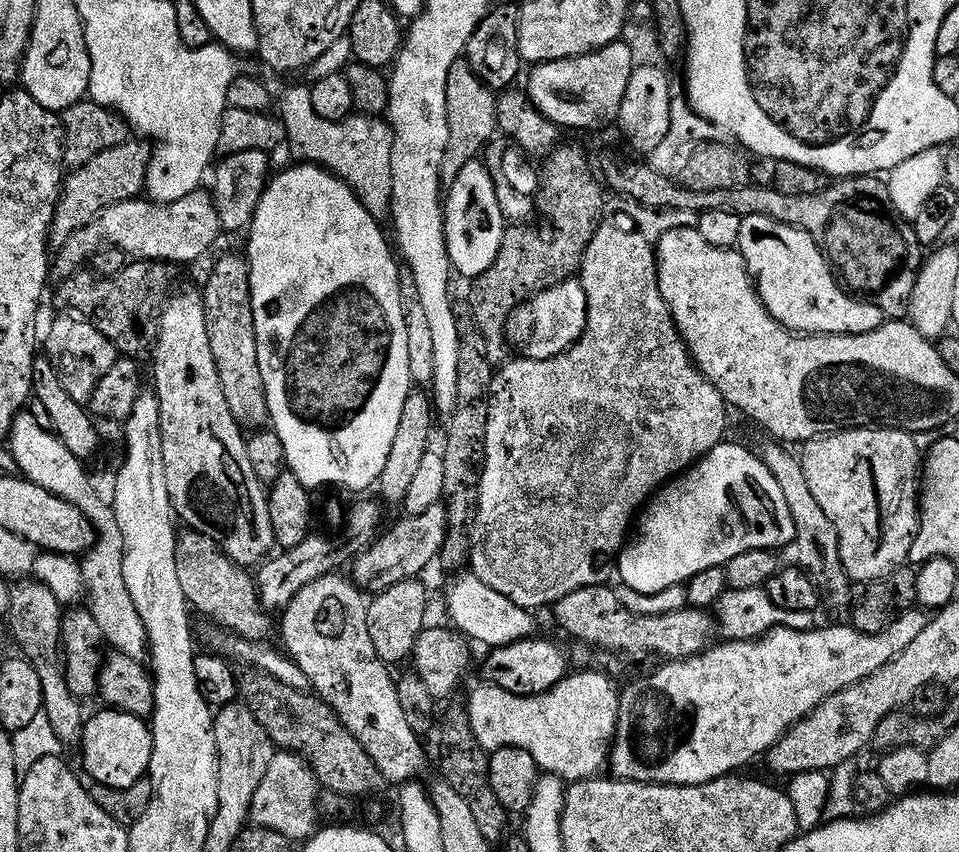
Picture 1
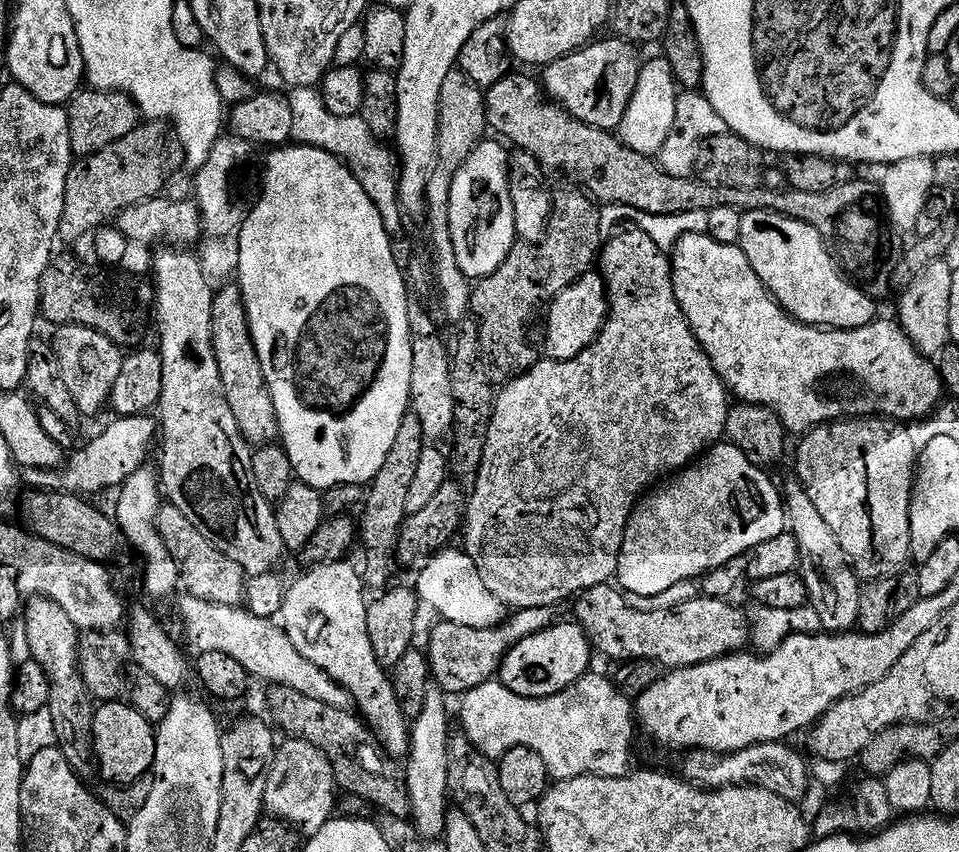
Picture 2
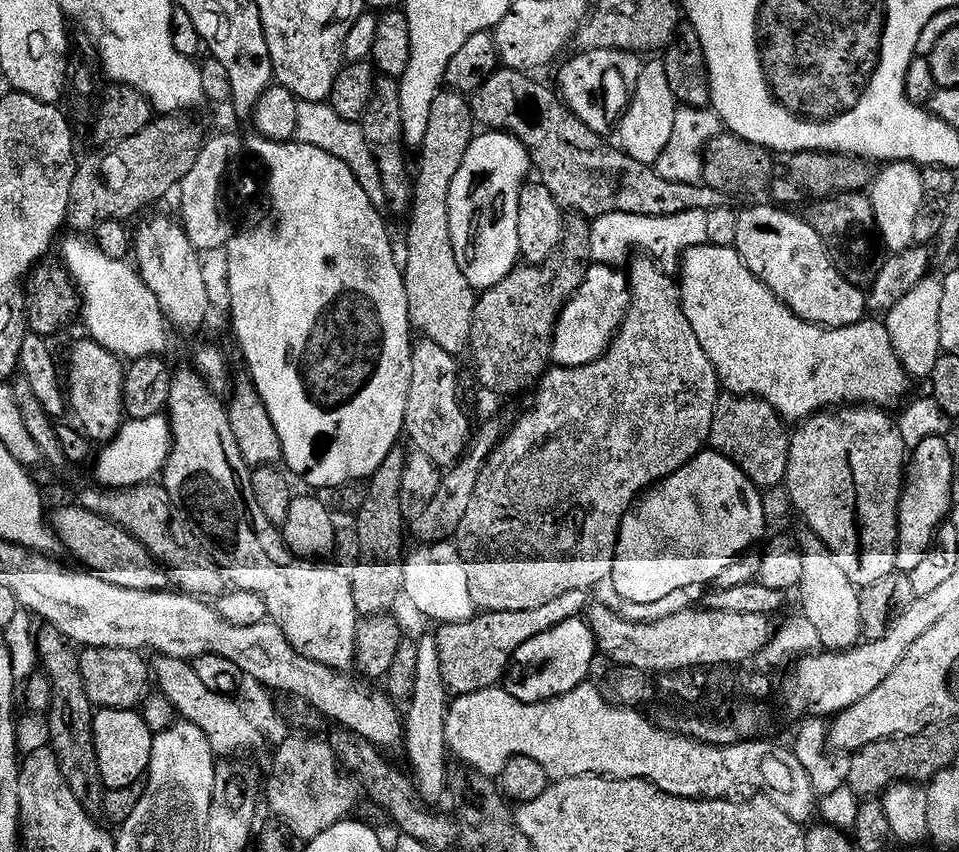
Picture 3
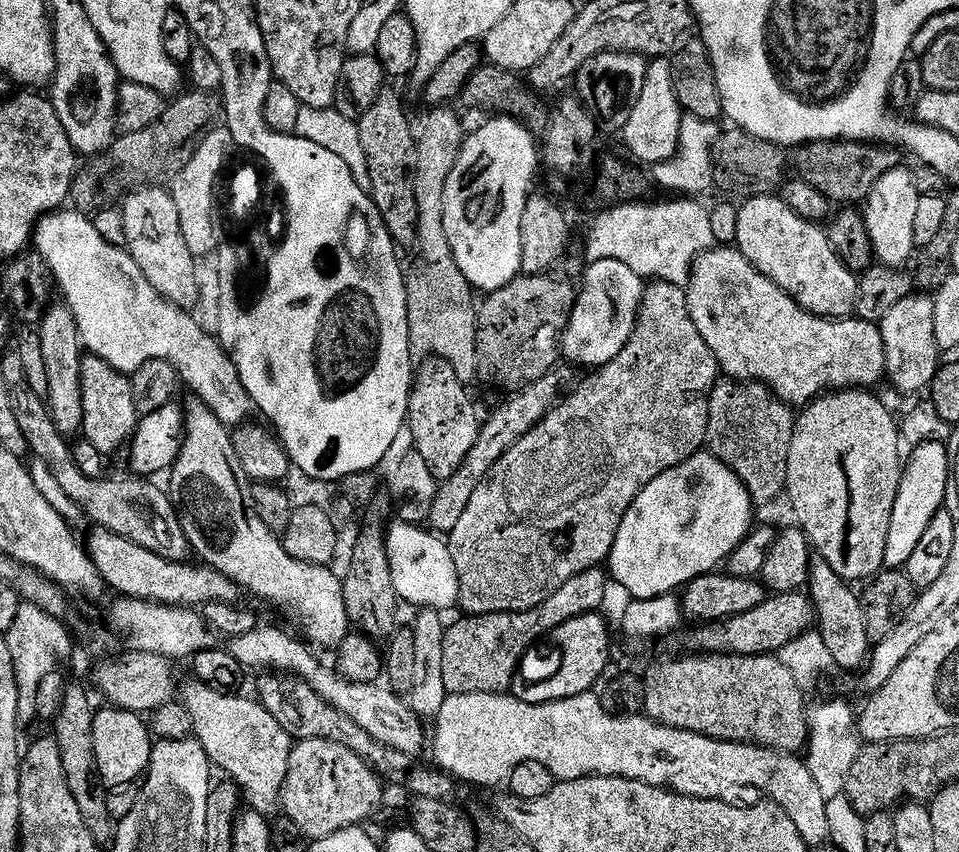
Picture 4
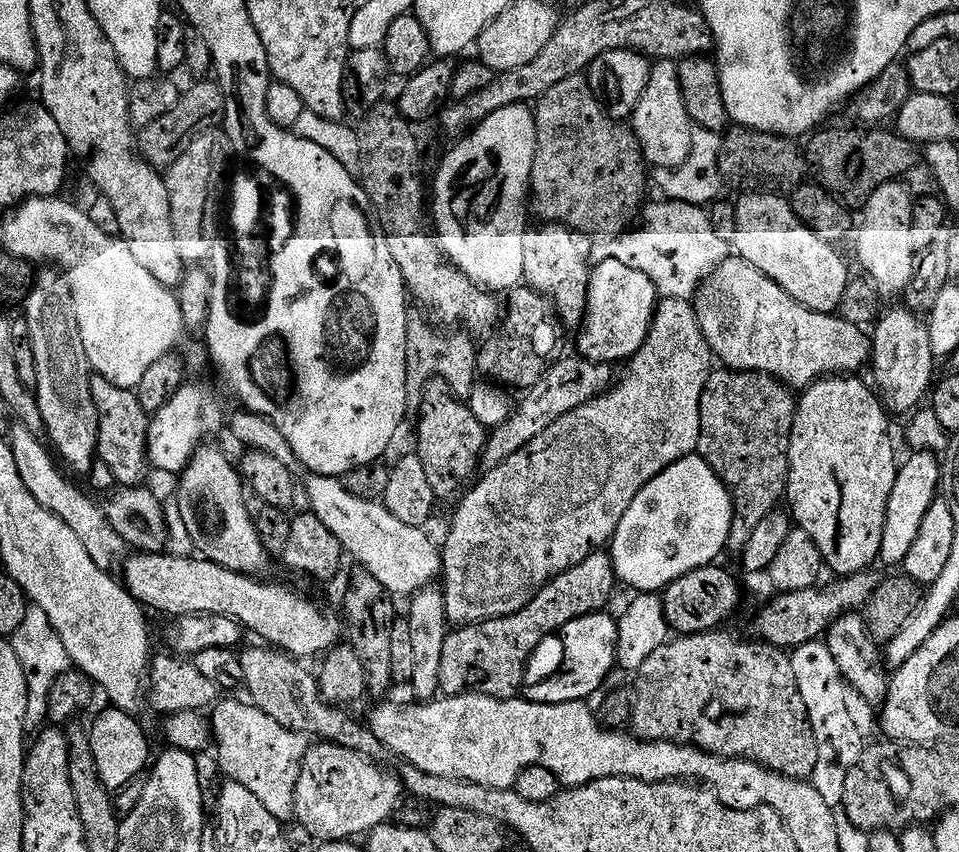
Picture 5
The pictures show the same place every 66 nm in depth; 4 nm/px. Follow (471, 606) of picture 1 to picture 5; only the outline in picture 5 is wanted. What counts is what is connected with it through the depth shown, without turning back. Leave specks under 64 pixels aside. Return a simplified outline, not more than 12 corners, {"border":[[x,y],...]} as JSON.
{"border":[[343,479],[303,481],[307,507],[393,597],[442,572],[425,529]]}

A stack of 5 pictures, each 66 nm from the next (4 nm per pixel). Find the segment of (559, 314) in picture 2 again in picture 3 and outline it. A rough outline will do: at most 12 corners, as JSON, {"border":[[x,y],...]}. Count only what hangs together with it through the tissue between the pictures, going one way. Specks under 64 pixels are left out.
{"border":[[592,264],[560,311],[551,363],[602,358],[628,317],[619,267]]}

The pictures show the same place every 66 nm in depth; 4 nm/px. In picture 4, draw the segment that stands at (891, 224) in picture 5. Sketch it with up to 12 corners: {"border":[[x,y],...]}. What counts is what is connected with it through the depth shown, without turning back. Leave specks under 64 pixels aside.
{"border":[[901,166],[882,174],[862,208],[872,255],[903,269],[917,251],[921,196]]}

